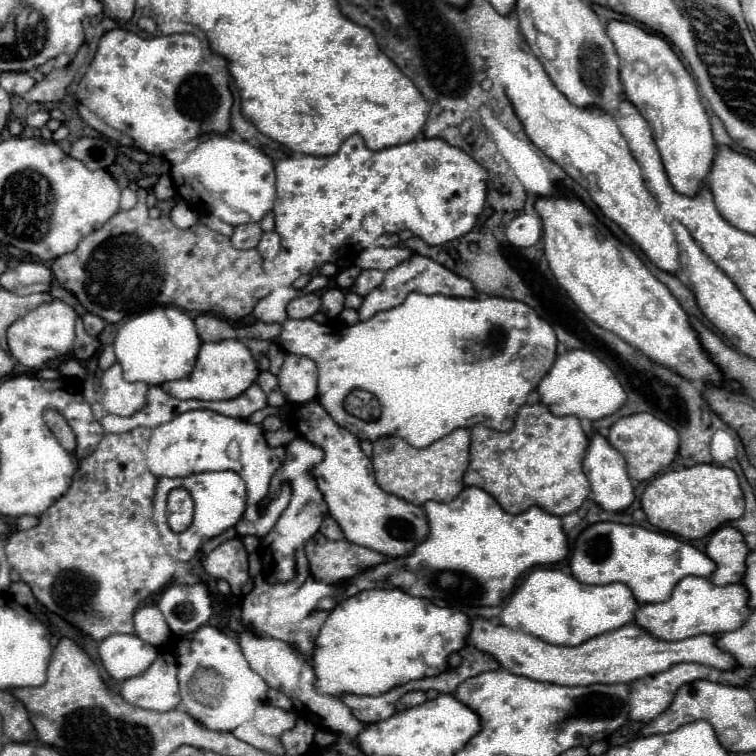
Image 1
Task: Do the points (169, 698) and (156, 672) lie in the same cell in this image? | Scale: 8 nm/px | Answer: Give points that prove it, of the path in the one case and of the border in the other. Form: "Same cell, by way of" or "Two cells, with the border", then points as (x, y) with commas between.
Same cell, by way of (159, 687)

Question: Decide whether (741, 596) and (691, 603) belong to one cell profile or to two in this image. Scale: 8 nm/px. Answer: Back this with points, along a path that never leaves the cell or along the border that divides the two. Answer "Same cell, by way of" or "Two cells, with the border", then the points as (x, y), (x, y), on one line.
Same cell, by way of (716, 600)

